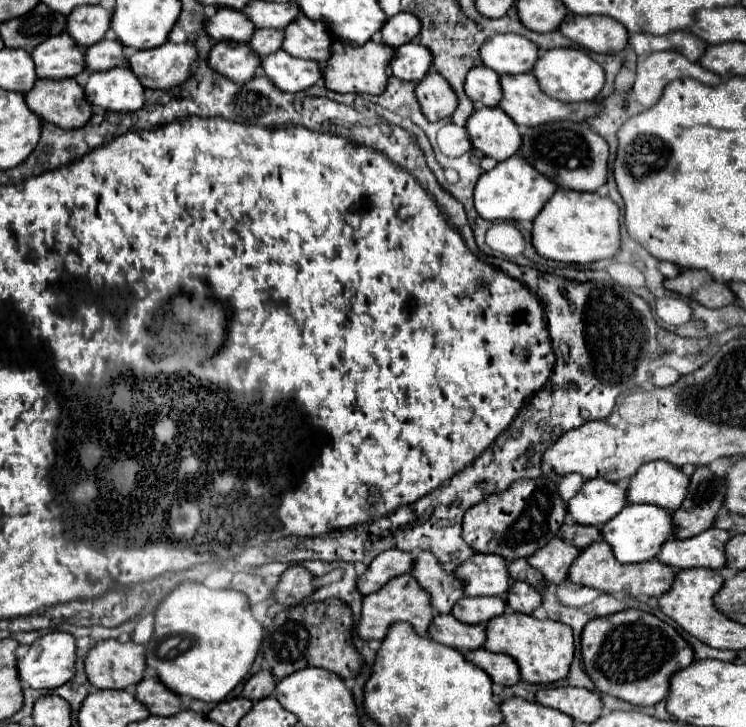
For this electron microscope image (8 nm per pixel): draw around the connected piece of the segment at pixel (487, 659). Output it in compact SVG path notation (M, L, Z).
M480 647L480 649L464 653L464 657L466 661L484 669L490 675L490 679L498 685L514 685L520 681L518 665L514 663L514 659L510 659L510 655L490 653L484 647Z

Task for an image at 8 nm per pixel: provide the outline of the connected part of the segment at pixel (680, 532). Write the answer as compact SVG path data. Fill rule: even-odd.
M700 467L688 485L682 507L672 511L672 539L688 539L712 527L724 503L724 479L708 467Z

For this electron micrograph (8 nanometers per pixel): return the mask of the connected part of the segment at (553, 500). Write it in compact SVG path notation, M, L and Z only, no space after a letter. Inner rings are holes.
M528 479L516 481L508 491L490 495L482 503L470 507L462 519L462 539L476 553L502 555L506 561L530 557L558 535L558 527L564 523L566 505L560 499L554 481Z

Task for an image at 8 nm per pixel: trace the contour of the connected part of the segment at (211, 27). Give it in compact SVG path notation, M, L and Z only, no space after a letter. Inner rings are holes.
M218 9L214 17L206 21L206 31L214 41L248 41L254 33L254 25L236 9Z

